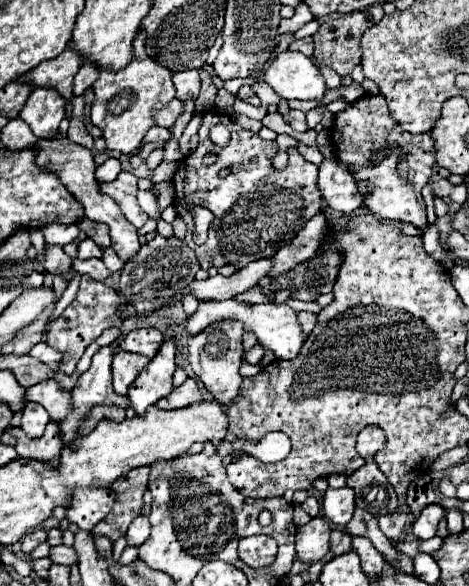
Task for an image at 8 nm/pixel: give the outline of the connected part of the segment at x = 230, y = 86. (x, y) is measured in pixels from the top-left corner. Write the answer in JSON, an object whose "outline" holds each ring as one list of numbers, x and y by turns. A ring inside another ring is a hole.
{"outline":[[268,62,263,65,263,70,260,77,249,76,246,78,236,78,224,82,224,88,231,94,236,95,242,85,251,85,251,83,264,82,264,72,268,69]]}

